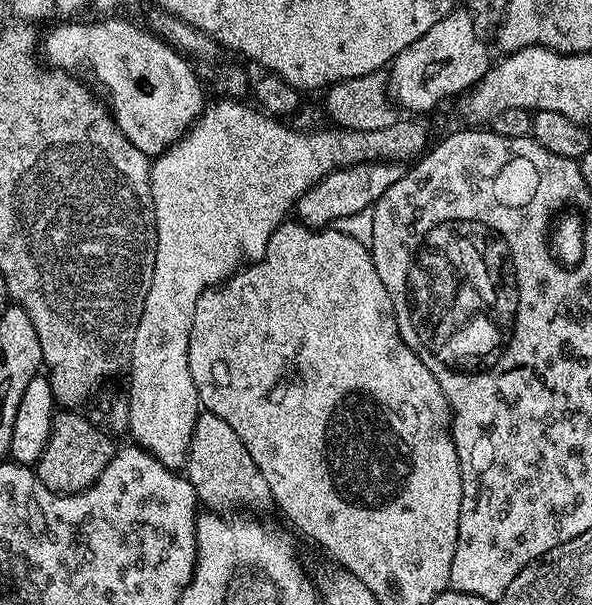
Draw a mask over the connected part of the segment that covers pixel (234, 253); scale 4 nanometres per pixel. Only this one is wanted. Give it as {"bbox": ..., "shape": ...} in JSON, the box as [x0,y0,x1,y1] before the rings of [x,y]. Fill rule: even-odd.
{"bbox":[128,99,430,471],"shape":[[[214,99],[214,102],[203,108],[202,114],[196,118],[194,126],[186,132],[182,140],[171,145],[161,157],[153,158],[150,166],[150,186],[152,187],[152,203],[156,215],[156,263],[152,271],[152,287],[148,287],[148,299],[144,299],[144,315],[140,315],[140,327],[136,327],[136,339],[132,343],[132,359],[128,370],[130,377],[130,427],[128,430],[133,444],[147,449],[157,461],[164,463],[169,469],[178,471],[186,464],[186,457],[190,454],[190,440],[192,431],[196,427],[196,419],[200,412],[200,402],[196,383],[192,383],[192,371],[188,367],[188,343],[192,331],[192,319],[196,315],[196,303],[200,295],[206,289],[212,289],[221,285],[226,278],[234,276],[243,266],[254,264],[268,251],[268,239],[272,239],[274,231],[280,228],[291,216],[299,197],[302,197],[318,182],[321,177],[327,177],[336,169],[344,169],[347,165],[358,165],[362,161],[388,161],[391,163],[410,163],[423,156],[427,152],[426,140],[430,137],[430,129],[425,125],[425,120],[410,119],[414,121],[395,120],[393,125],[384,127],[380,131],[364,131],[363,133],[351,133],[349,131],[333,131],[334,133],[300,133],[296,129],[289,129],[289,124],[283,123],[279,118],[270,116],[269,113],[259,111],[253,104],[242,105],[238,99]]]}

